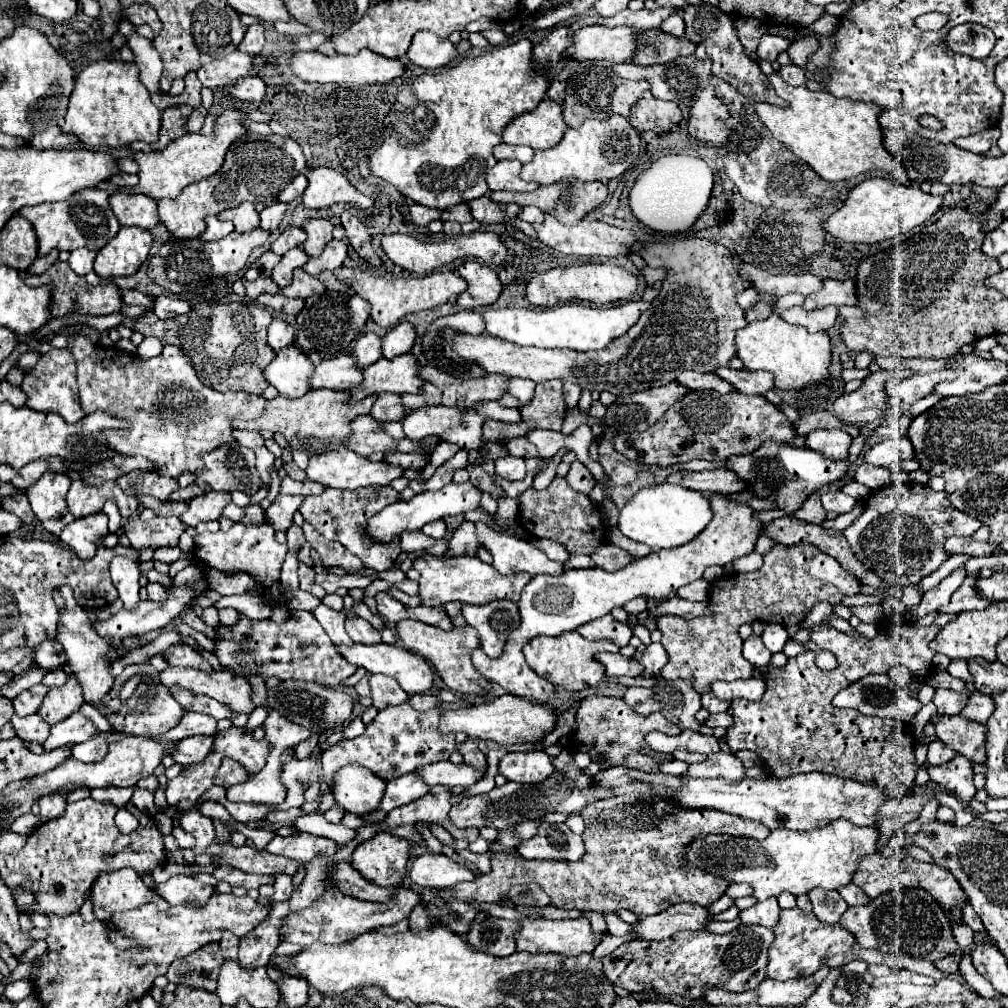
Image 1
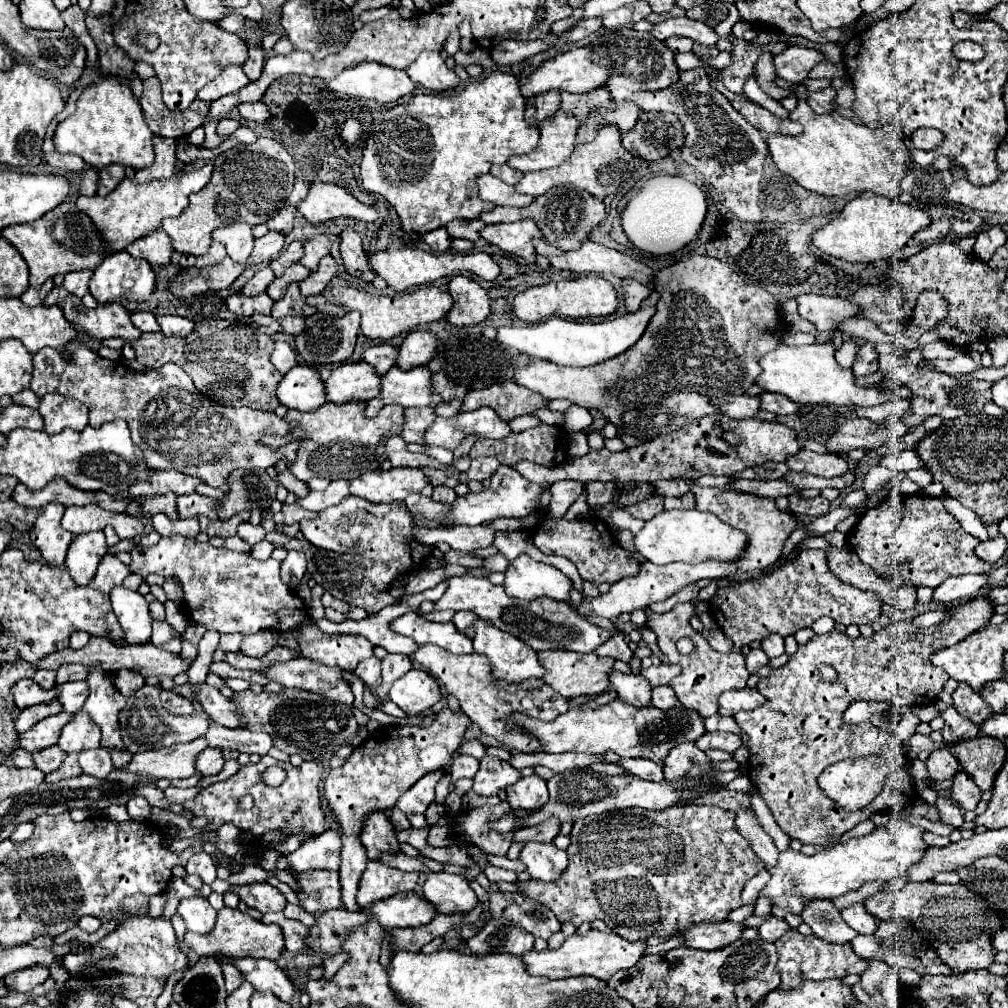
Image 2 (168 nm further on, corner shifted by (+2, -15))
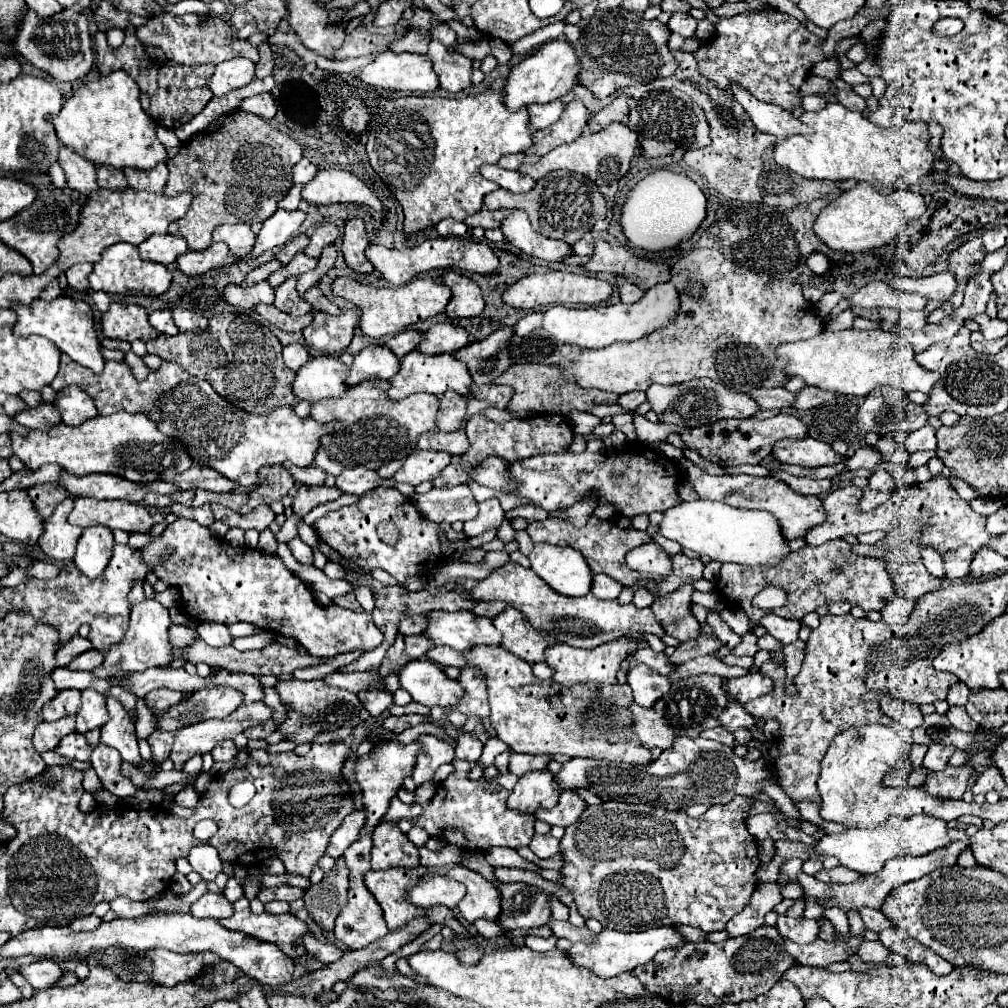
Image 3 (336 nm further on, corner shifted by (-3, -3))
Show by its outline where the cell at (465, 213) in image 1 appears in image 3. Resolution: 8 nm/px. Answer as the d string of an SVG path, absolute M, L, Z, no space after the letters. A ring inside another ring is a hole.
M488 208L478 210L476 214L470 214L468 218L464 218L464 224L470 228L500 228L500 222L504 216L508 216L510 210L500 210L500 212L490 212Z

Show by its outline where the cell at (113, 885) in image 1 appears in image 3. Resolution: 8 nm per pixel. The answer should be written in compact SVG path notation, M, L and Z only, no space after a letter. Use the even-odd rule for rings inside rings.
M146 950L144 958L148 958L152 964L152 980L162 986L174 986L186 982L196 974L200 974L204 966L220 960L212 952L178 954L170 950Z

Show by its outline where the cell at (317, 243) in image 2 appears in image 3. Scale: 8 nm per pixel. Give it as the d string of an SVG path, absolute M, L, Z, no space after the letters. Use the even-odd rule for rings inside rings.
M322 224L322 226L318 226L318 228L312 232L312 236L310 236L310 244L306 246L304 254L312 256L312 258L318 258L324 246L334 244L336 236L338 236L338 228L336 228L334 224Z

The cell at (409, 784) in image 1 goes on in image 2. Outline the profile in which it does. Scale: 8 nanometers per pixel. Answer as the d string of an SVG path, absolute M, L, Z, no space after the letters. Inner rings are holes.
M437 770L417 780L417 784L413 784L413 788L409 788L409 792L405 792L405 796L401 796L401 800L397 802L401 812L403 814L413 814L413 812L425 814L427 806L435 800L435 784L439 782L443 774L445 770Z

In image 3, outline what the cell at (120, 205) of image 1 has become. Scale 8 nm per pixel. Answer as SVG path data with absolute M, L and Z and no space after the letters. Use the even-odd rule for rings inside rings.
M154 234L148 240L144 240L138 246L138 250L140 250L140 256L144 260L154 260L154 262L160 262L164 266L170 266L170 264L174 264L176 256L180 256L188 250L188 244L182 236Z

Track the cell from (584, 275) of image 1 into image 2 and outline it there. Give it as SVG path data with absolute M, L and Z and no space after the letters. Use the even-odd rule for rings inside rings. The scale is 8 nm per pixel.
M581 276L575 280L563 280L563 282L549 282L543 286L527 288L525 292L519 292L513 298L513 314L523 322L541 322L551 316L559 318L573 318L573 320L591 320L591 318L605 318L617 310L617 294L613 286L599 278L599 276Z

